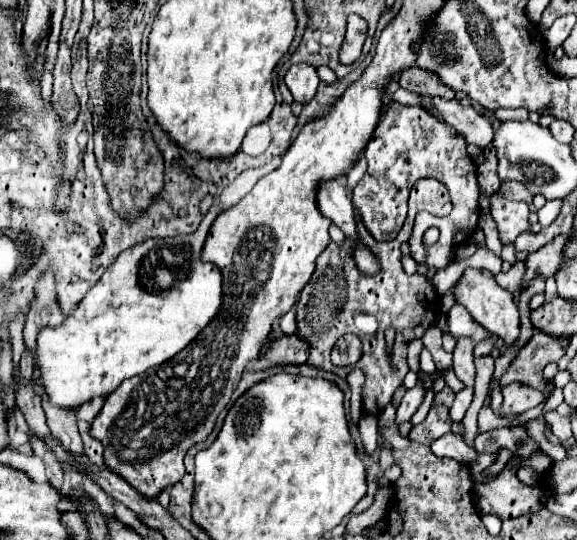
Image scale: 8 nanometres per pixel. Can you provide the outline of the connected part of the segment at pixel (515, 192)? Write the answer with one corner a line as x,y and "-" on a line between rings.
507,182
501,186
503,188
503,194
509,198
509,200
523,200
527,204
531,204
533,200
533,194
523,186
523,184
517,184
517,182

